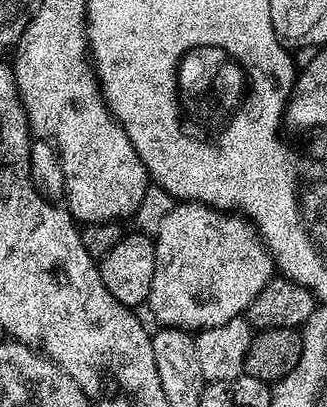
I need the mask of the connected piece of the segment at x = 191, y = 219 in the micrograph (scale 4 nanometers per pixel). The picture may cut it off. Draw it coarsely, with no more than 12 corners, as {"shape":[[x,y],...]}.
{"shape":[[176,202],[154,233],[157,325],[243,317],[274,278],[239,214]]}

